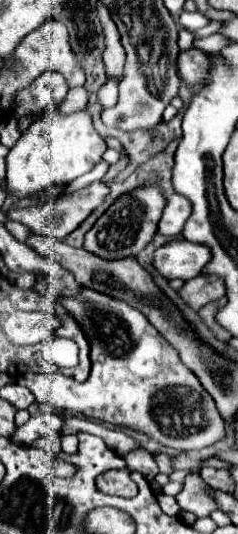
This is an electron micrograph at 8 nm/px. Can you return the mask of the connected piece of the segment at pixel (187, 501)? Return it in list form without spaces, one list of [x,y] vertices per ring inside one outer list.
[[[189,473],[183,481],[181,493],[175,495],[182,511],[191,512],[197,518],[207,517],[219,509],[219,503],[209,493],[209,485],[203,483],[199,473]]]

